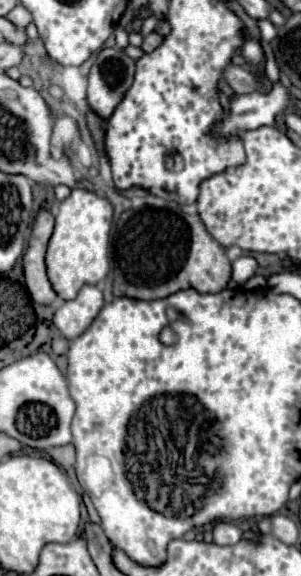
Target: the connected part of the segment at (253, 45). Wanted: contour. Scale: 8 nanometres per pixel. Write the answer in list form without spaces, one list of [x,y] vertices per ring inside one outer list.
[[[248,40],[248,42],[244,42],[244,44],[242,44],[242,56],[246,58],[248,64],[258,66],[258,64],[262,62],[262,58],[264,58],[264,52],[262,52],[260,42],[256,42],[256,40]]]

